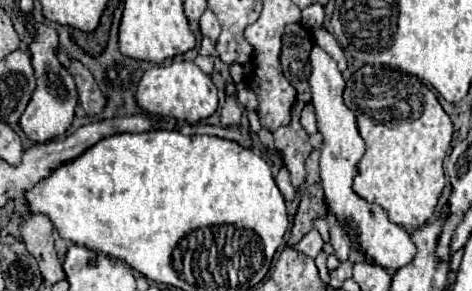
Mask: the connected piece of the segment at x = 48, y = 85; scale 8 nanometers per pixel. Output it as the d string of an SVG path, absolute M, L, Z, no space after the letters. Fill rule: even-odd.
M34 20L30 22L36 28L36 38L30 44L30 54L32 54L32 64L36 70L38 86L18 124L32 142L46 142L56 136L62 136L70 128L72 118L74 118L74 108L78 104L78 92L76 92L76 82L72 80L72 76L68 74L68 70L60 64L56 56L58 34L46 24L36 24Z

